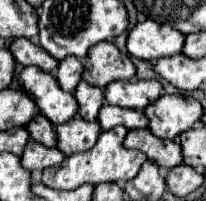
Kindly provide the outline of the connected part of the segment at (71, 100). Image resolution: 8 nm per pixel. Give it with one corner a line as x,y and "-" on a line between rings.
25,67
19,73
19,85
27,95
33,97
39,113
53,121
53,125
65,123
77,113
77,101
73,93
59,89
57,79
39,67

